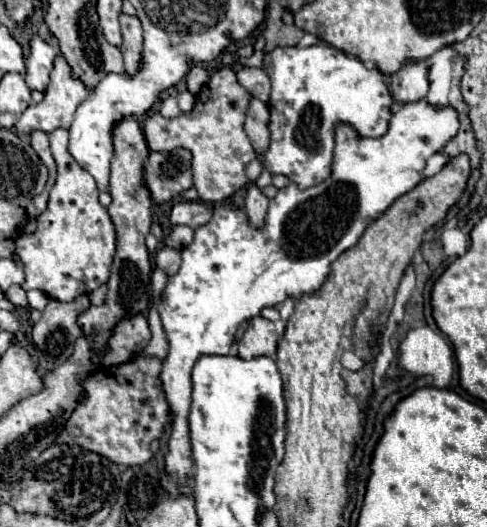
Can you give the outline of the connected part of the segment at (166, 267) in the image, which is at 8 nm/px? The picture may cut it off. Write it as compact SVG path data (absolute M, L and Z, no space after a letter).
M161 247L155 255L155 265L167 275L175 275L181 267L181 253L173 247Z

